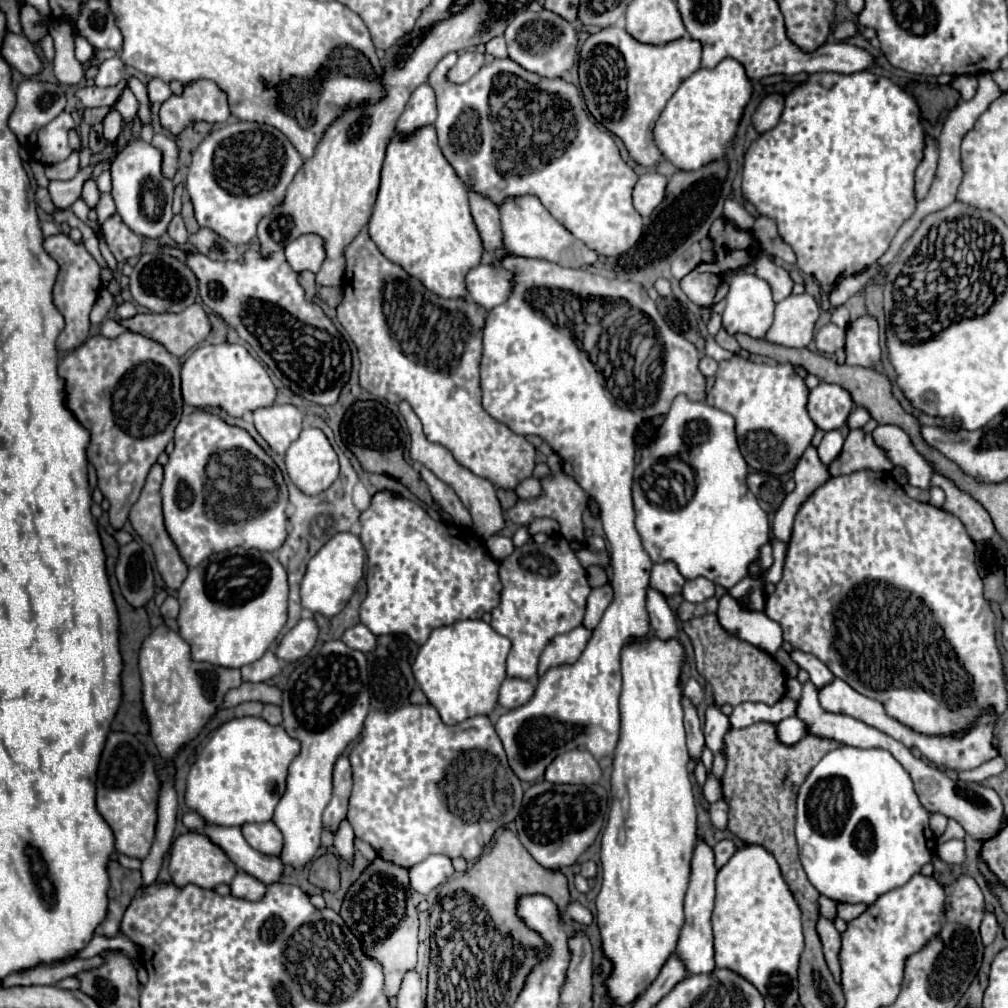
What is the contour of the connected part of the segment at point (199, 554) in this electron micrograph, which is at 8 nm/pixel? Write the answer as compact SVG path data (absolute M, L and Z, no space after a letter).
M195 410L193 414L185 414L181 418L181 422L177 424L177 428L175 428L175 450L169 454L169 462L165 466L165 480L163 480L163 486L161 486L161 498L163 498L163 518L165 518L167 534L175 542L183 562L189 568L201 564L205 558L209 558L209 556L213 556L217 552L223 552L223 550L229 550L229 548L235 548L235 546L249 548L249 550L255 548L255 550L261 550L261 552L273 552L273 550L281 548L285 538L287 538L287 514L285 514L285 508L287 508L287 484L283 480L281 470L277 468L273 458L251 438L251 434L247 430L243 430L239 426L229 426L219 416L205 414L205 410Z

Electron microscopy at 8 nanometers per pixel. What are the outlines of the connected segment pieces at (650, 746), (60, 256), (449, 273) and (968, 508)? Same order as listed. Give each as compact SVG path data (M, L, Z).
M653 634L645 638L629 638L621 652L621 734L613 756L613 802L607 828L601 838L603 886L597 896L597 922L603 950L613 960L613 976L607 980L607 990L617 1004L633 1002L653 984L661 966L673 954L681 924L685 922L683 898L689 884L691 856L697 842L697 812L693 785L687 772L689 754L685 746L681 706L681 676L685 662L687 654L679 638L661 640Z
M55 234L55 236L45 238L43 248L51 258L55 252L55 262L59 264L59 276L57 276L55 286L53 286L53 304L63 314L65 328L57 338L57 350L69 352L69 350L81 346L89 336L89 328L91 328L89 312L91 312L91 308L99 296L99 288L101 288L99 270L101 268L95 262L95 258L85 250L85 246L73 242L67 234Z
M433 126L421 128L421 132L415 132L413 136L409 136L409 140L397 140L397 136L393 136L393 140L389 142L385 164L381 170L379 196L369 220L369 234L377 248L383 252L383 256L393 260L395 264L401 264L401 268L405 268L409 276L419 278L433 294L441 298L461 300L467 296L465 276L471 268L479 266L483 242L469 212L467 188L443 156Z
M937 472L933 474L931 484L941 486L945 490L947 500L943 504L943 510L957 516L975 542L985 542L995 534L995 526L993 526L989 512L981 504L977 504L977 500L973 500L965 492L957 492L957 488L953 488L953 484L949 484L949 480L941 480L941 476L937 476Z

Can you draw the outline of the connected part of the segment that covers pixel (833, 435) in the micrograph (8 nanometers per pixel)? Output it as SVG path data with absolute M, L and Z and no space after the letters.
M831 430L831 432L825 432L821 444L819 444L819 458L823 464L831 464L839 454L841 454L841 448L843 448L843 442L845 438L841 436L839 430Z

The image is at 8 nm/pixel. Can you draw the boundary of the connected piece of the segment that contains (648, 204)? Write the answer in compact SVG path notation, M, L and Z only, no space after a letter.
M647 172L639 176L639 182L633 190L633 204L641 216L647 218L657 208L657 204L661 204L665 198L665 186L667 178L659 172Z

